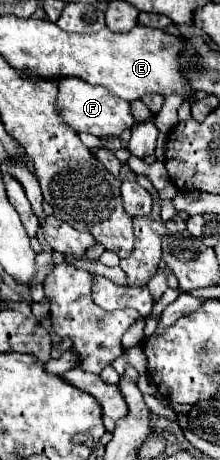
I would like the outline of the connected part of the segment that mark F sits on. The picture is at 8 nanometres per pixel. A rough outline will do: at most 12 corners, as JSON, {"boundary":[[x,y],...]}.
{"boundary":[[82,79],[58,81],[58,111],[76,133],[118,137],[130,103]]}

